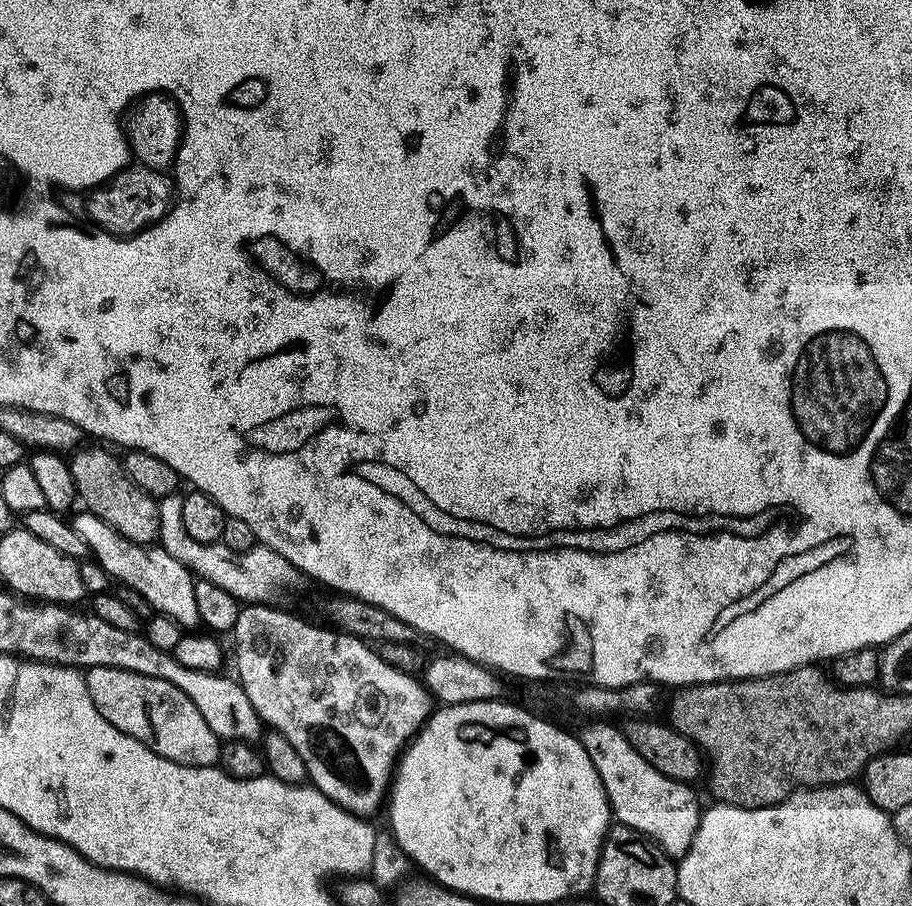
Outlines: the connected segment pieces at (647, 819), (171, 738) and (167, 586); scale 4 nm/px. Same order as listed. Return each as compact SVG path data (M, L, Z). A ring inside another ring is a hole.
M588 722L585 724L588 725L582 730L579 729L578 735L586 754L590 754L590 758L598 770L598 778L602 778L602 786L606 790L606 798L608 805L612 808L613 817L619 823L625 824L626 827L641 832L668 856L673 858L685 856L694 842L694 834L698 830L702 815L702 803L700 804L699 798L696 797L695 787L692 784L683 784L677 780L666 778L666 774L654 770L654 766L650 766L650 762L646 762L646 758L642 758L642 754L638 754L638 750L634 750L634 746L630 746L623 731L612 725L615 723Z
M98 666L87 669L84 677L86 686L90 690L90 698L94 698L94 706L98 706L98 714L110 722L110 726L118 726L122 734L130 734L138 742L142 742L154 754L166 758L170 762L178 762L182 766L191 768L211 768L220 763L220 737L206 726L206 718L198 714L198 706L178 690L170 682L162 682L162 678L150 678L146 674L134 674L126 670L118 670L110 666Z
M78 512L71 517L72 528L78 530L82 542L86 542L91 559L100 564L102 570L106 570L109 578L115 583L117 580L118 583L133 588L142 599L148 600L153 613L161 612L174 618L174 622L178 622L181 628L192 630L200 624L198 605L194 598L196 580L186 570L186 566L178 562L178 558L170 558L170 554L166 554L166 550L159 546L135 544L122 538L118 530L106 526L106 522L102 522L102 518L98 518L93 512Z

